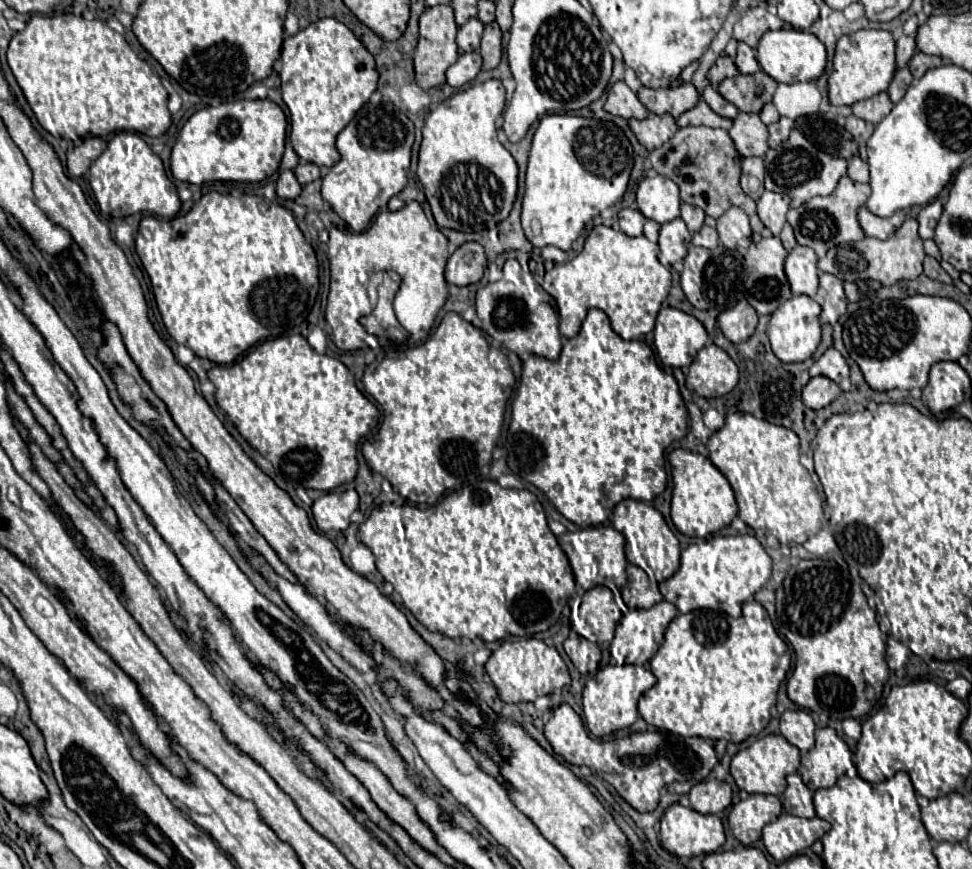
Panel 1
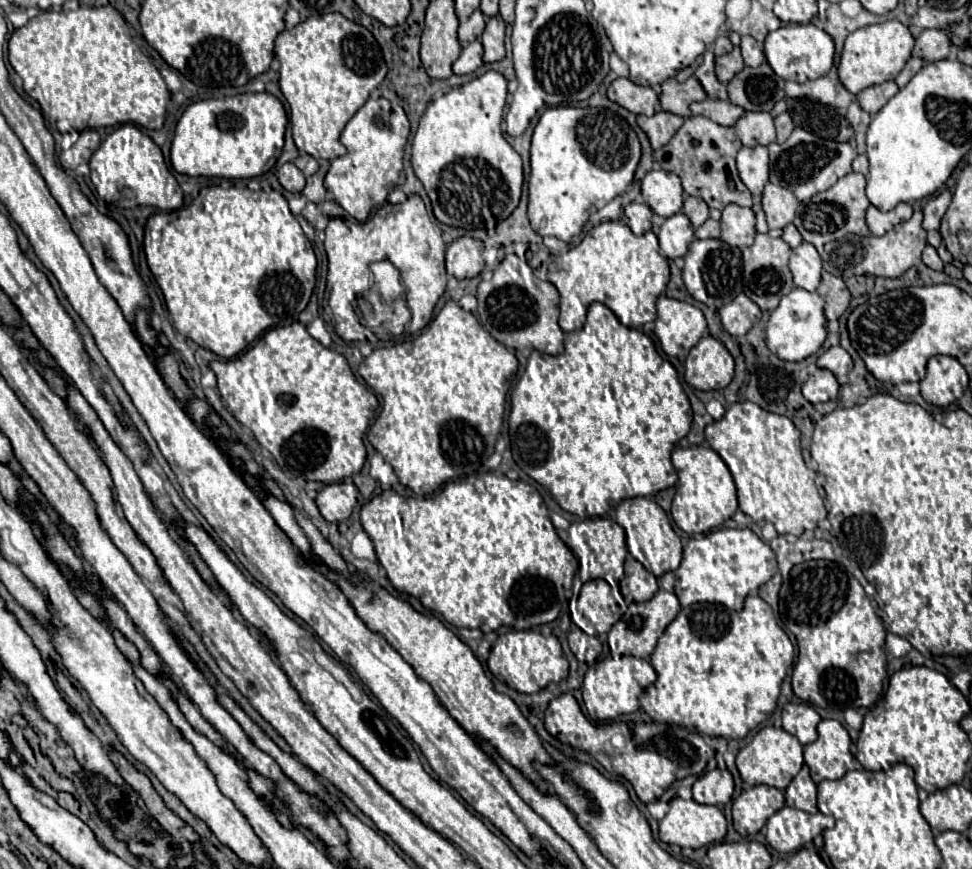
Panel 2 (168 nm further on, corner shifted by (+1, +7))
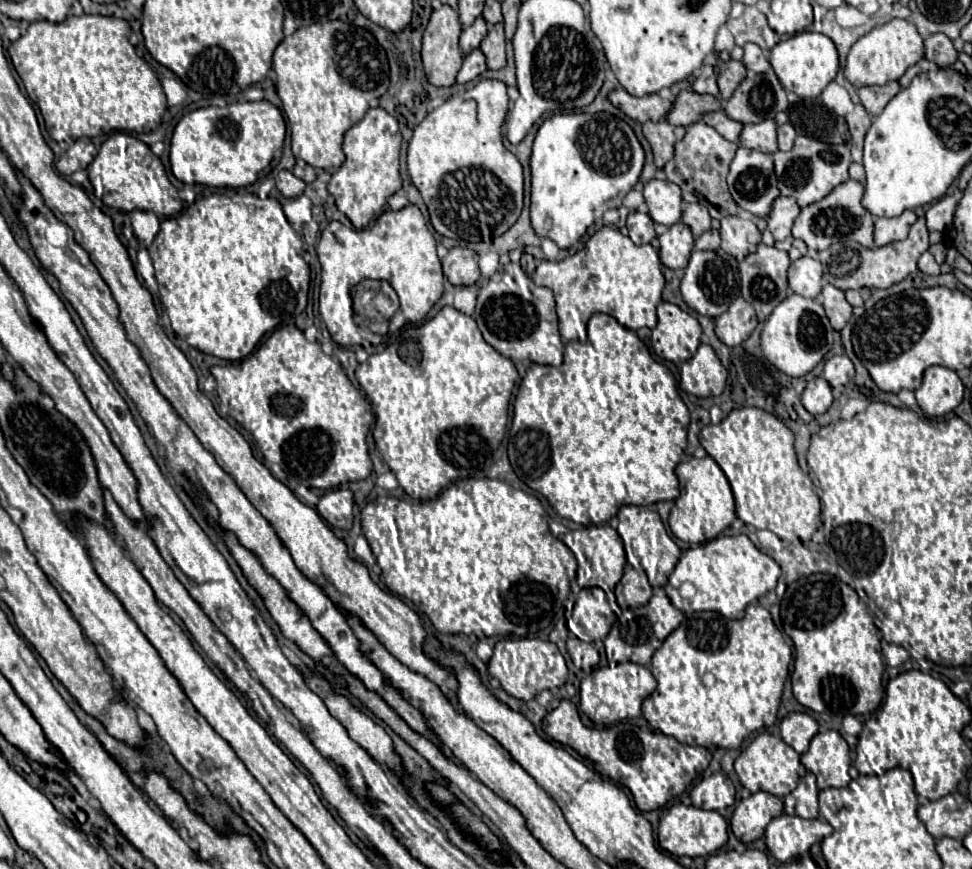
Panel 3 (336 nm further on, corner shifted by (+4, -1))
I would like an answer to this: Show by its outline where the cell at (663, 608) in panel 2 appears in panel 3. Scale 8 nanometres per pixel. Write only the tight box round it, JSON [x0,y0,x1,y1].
[604,595,682,665]

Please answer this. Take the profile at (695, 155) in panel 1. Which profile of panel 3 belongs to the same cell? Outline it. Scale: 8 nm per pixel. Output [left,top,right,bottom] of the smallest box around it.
[664,121,738,219]

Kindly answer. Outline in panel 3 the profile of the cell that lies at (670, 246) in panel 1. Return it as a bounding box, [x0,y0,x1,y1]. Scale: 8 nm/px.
[658,223,694,269]

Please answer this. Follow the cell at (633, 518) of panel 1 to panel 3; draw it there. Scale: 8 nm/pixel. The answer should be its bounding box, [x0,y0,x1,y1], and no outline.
[616,505,680,587]

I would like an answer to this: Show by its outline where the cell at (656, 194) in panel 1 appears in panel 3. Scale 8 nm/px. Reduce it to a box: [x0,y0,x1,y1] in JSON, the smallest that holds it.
[644,179,682,227]

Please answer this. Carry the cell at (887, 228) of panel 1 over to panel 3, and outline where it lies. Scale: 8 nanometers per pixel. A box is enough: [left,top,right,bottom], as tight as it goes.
[874,211,916,247]

